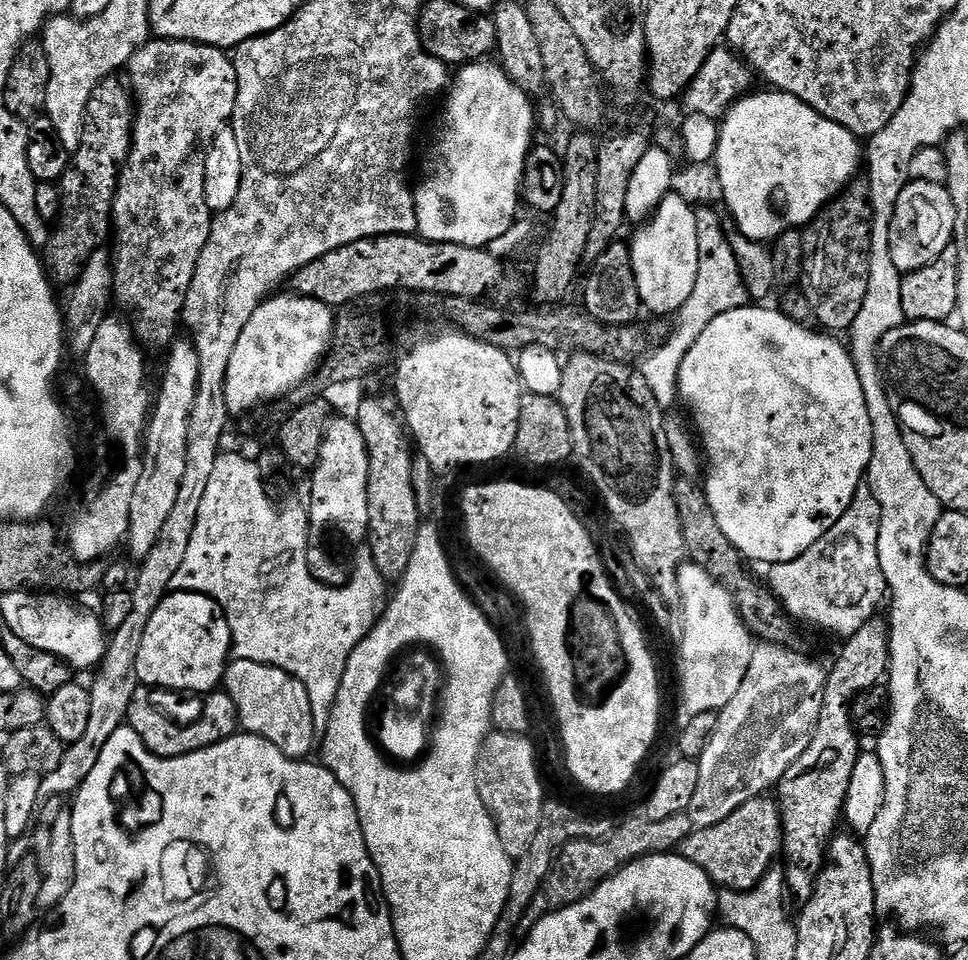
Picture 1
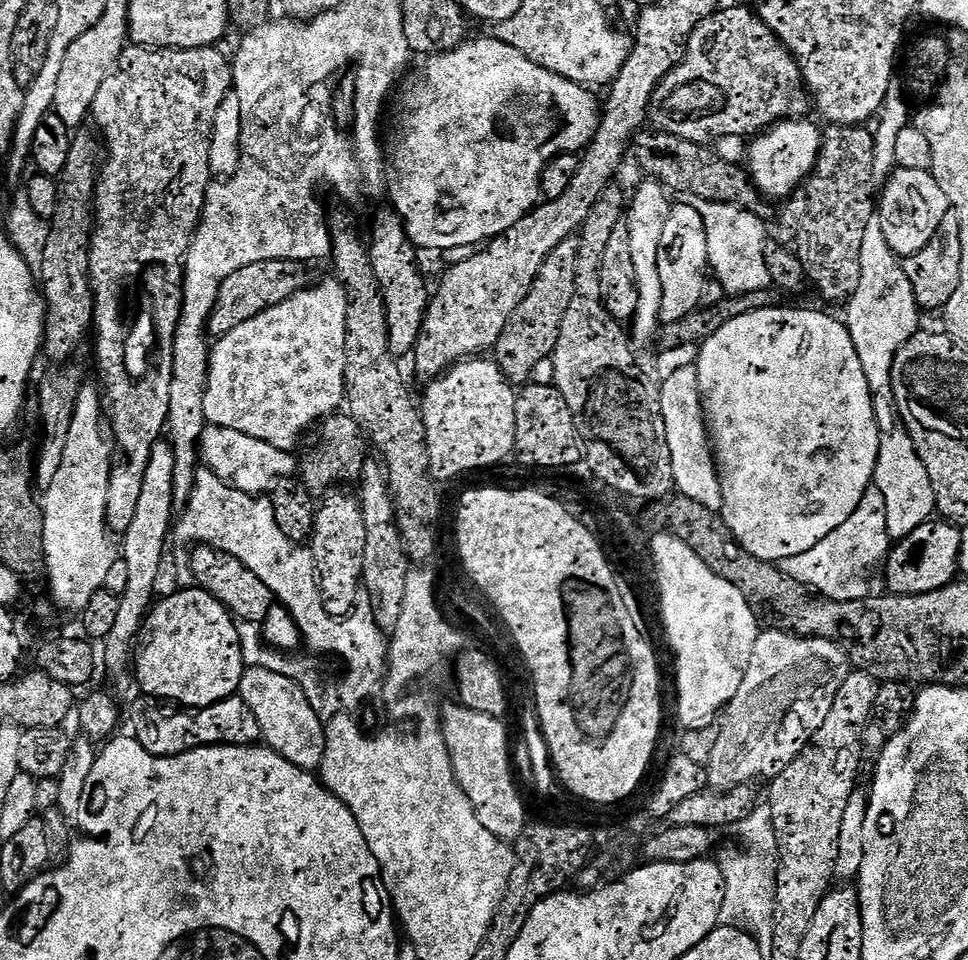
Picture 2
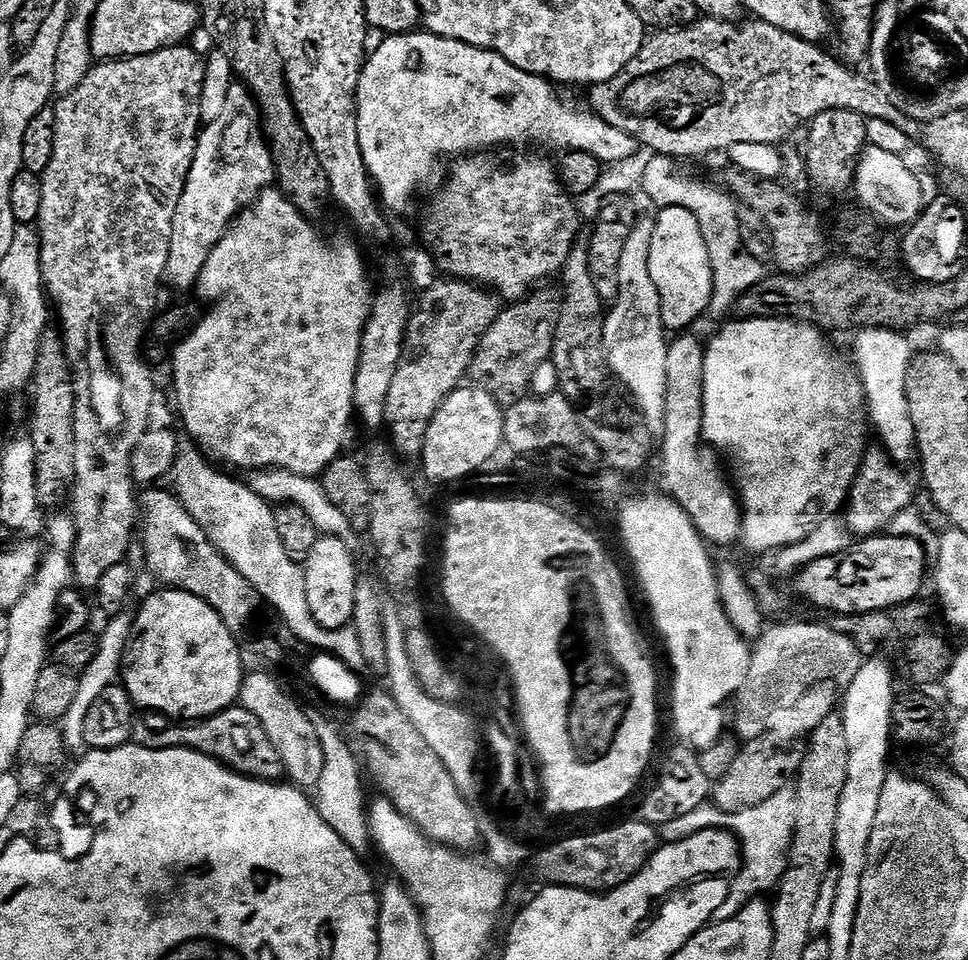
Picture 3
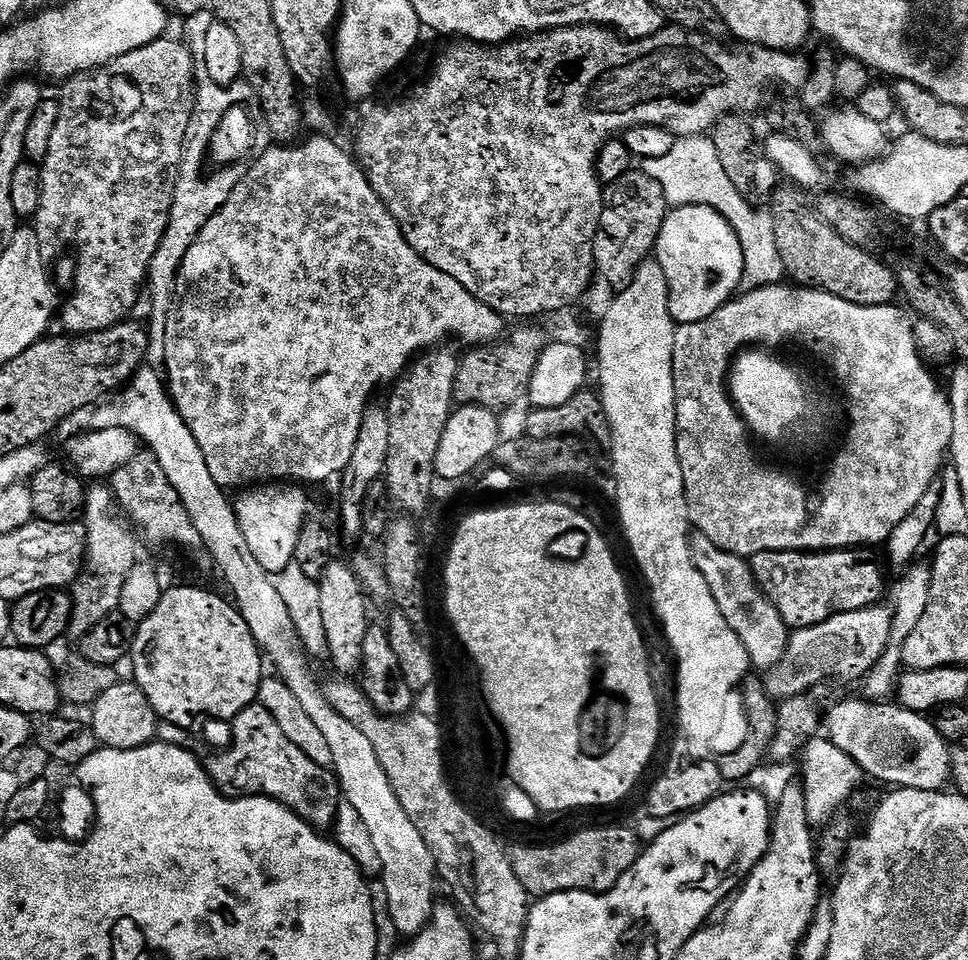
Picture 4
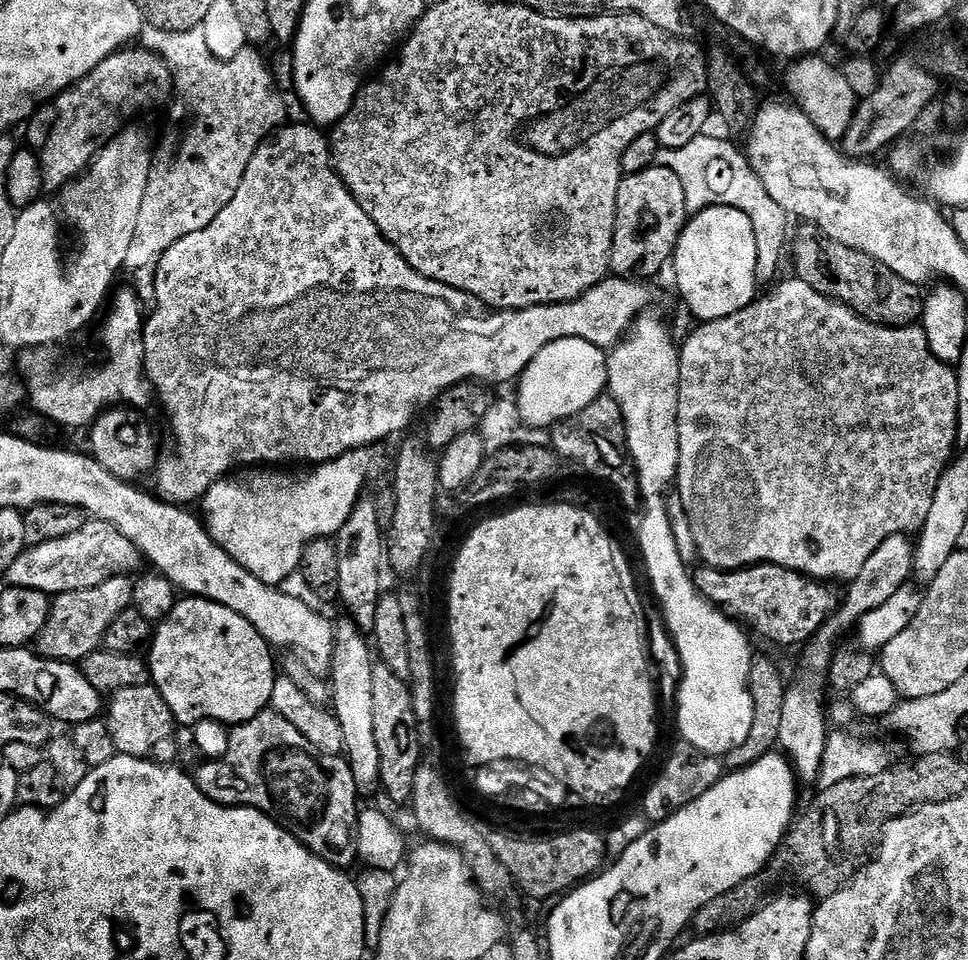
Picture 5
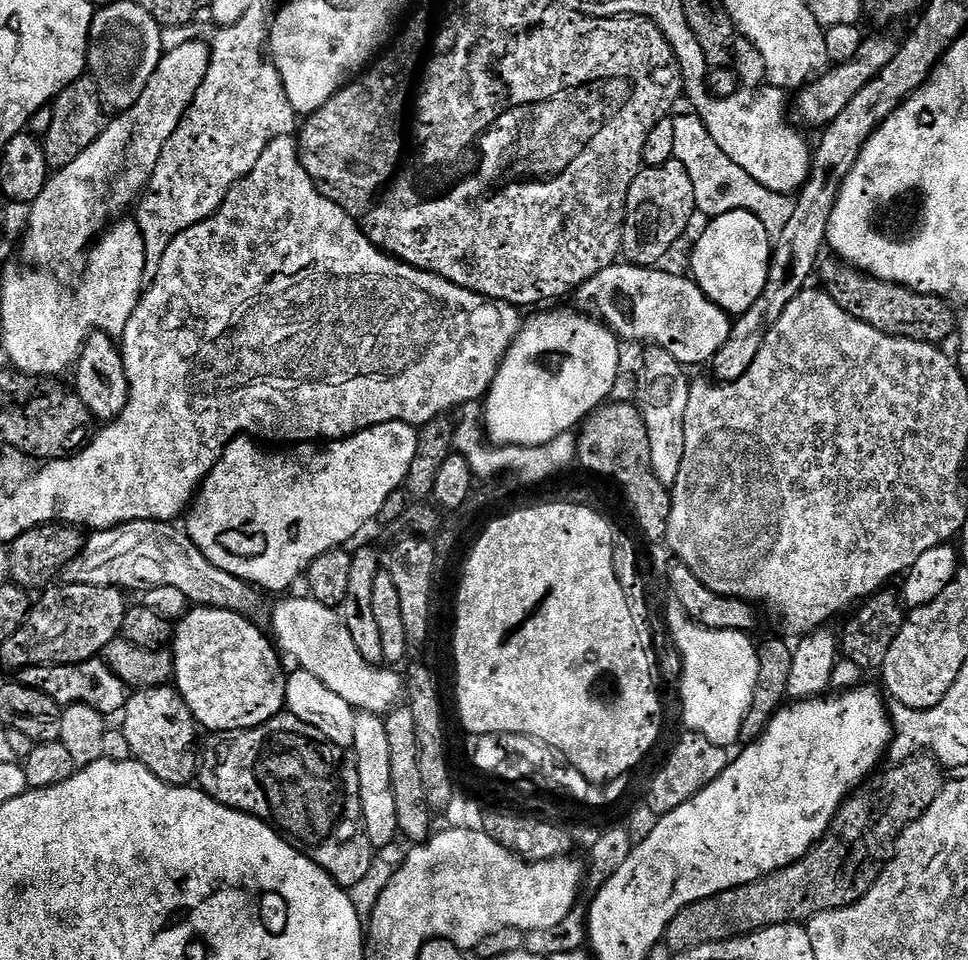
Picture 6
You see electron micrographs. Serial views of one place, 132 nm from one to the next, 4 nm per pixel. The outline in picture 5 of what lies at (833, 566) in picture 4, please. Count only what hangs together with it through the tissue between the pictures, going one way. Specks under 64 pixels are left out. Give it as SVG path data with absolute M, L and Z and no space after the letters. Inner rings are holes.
M751 564L749 568L734 570L700 566L695 569L694 579L699 592L725 616L743 622L749 629L754 628L760 635L773 640L776 644L781 644L784 648L792 648L795 644L797 646L807 644L838 607L838 592L836 596L835 590L832 589L835 587L831 583L813 576L805 576L803 572L795 572L777 564Z

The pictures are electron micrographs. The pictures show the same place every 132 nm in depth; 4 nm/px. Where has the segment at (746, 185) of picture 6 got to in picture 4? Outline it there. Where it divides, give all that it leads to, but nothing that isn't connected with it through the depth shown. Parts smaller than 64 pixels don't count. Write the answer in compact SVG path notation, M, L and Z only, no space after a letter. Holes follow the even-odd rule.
M709 135L679 137L670 154L662 158L646 159L641 171L658 182L661 193L671 207L704 205L726 218L742 243L743 274L739 289L753 292L766 285L779 284L786 276L779 257L777 238L774 235L774 220L771 211L754 208L734 188L718 159L718 150Z

